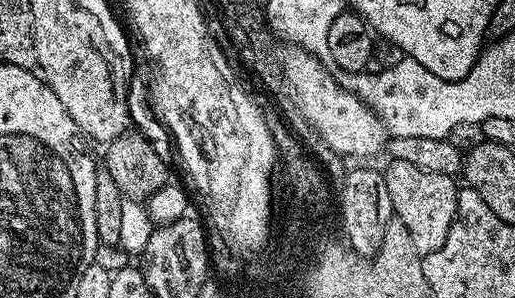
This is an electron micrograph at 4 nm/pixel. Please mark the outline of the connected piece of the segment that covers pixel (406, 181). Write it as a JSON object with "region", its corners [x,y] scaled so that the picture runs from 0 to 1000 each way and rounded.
{"region":[[[761,537],[744,581],[751,604],[751,644],[759,658],[763,715],[798,779],[798,819],[819,852],[835,852],[860,832],[860,805],[868,805],[868,779],[876,779],[876,752],[887,721],[889,614],[868,584],[852,577],[821,577],[821,564],[806,564],[806,550],[790,550],[783,537]]]}

